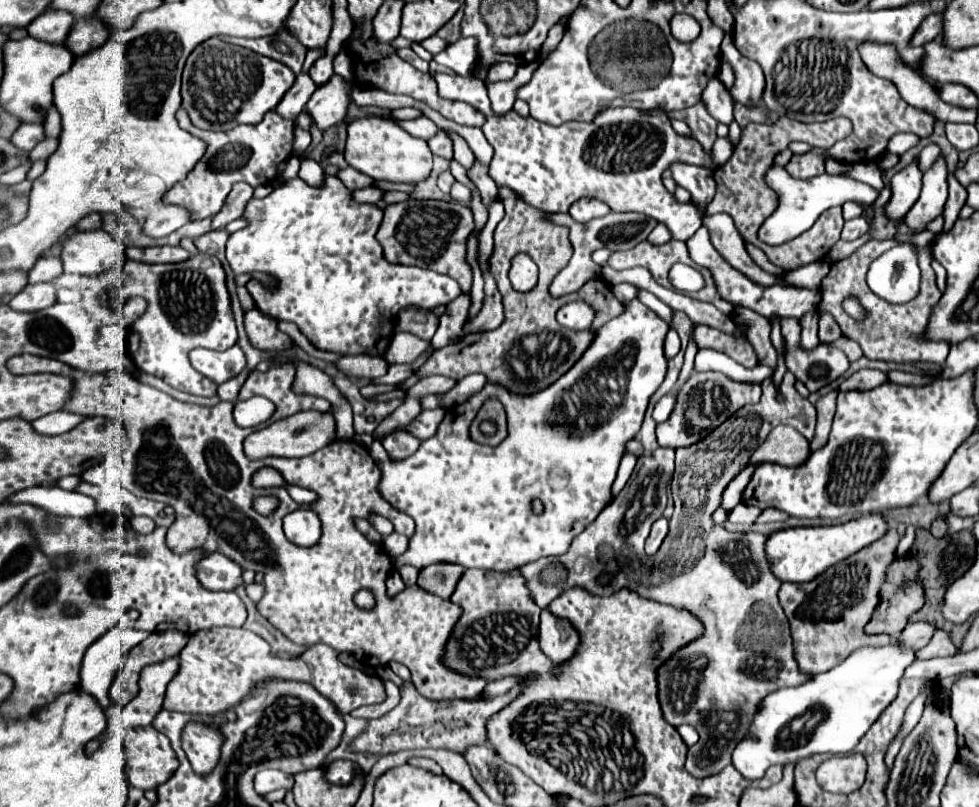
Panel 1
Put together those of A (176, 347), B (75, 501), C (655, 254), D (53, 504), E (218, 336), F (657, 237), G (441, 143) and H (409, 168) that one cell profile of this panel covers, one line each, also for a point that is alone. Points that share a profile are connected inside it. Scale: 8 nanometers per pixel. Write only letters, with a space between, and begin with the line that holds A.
A E
B D
C
F
G
H

